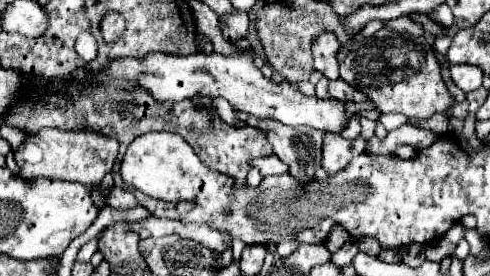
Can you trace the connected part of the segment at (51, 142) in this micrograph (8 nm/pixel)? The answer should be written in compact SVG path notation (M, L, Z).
M44 129L26 139L24 145L16 151L16 163L20 167L20 177L26 181L46 177L56 181L78 181L88 189L100 185L106 173L110 173L114 159L118 155L118 141L112 137L102 137L94 131L60 131Z

